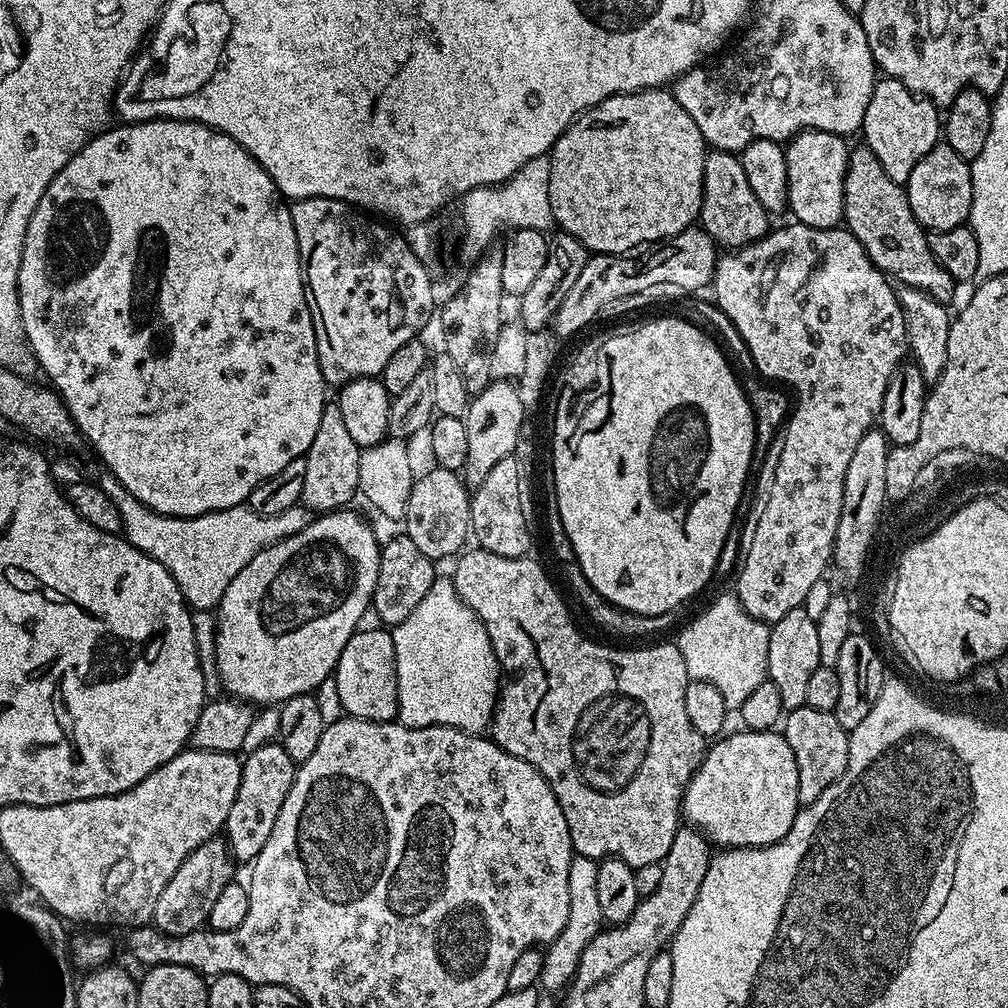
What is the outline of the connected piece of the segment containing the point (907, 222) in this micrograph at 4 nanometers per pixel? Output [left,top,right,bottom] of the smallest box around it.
[844,146,957,302]

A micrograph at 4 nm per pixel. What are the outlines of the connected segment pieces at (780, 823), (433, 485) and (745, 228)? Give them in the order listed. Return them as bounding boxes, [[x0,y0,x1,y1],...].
[[683,730,802,850],[402,466,470,562],[699,152,770,250]]

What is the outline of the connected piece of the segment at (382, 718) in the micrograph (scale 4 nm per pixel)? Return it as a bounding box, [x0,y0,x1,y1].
[334,626,400,724]

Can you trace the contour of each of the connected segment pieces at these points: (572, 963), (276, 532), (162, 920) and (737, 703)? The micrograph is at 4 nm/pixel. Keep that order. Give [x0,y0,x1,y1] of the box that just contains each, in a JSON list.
[[538,858,602,993],[99,474,310,609],[151,838,234,936],[675,594,770,710]]

